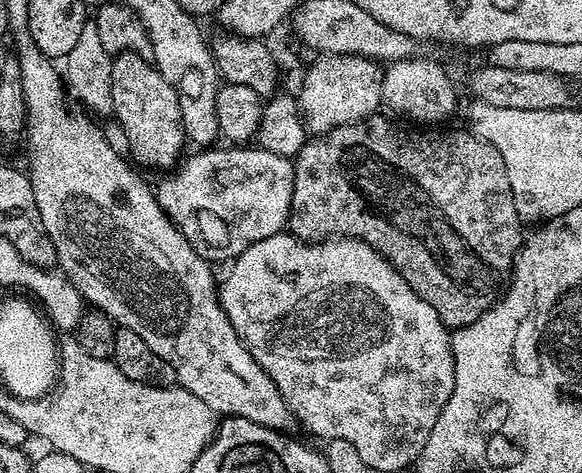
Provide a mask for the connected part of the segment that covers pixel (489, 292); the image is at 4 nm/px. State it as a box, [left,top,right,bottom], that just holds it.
[288,115,523,331]

